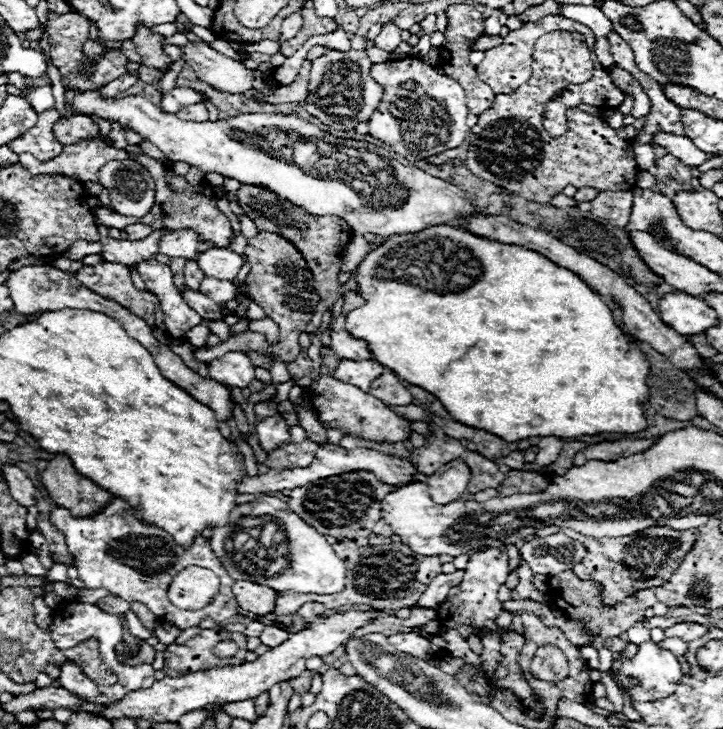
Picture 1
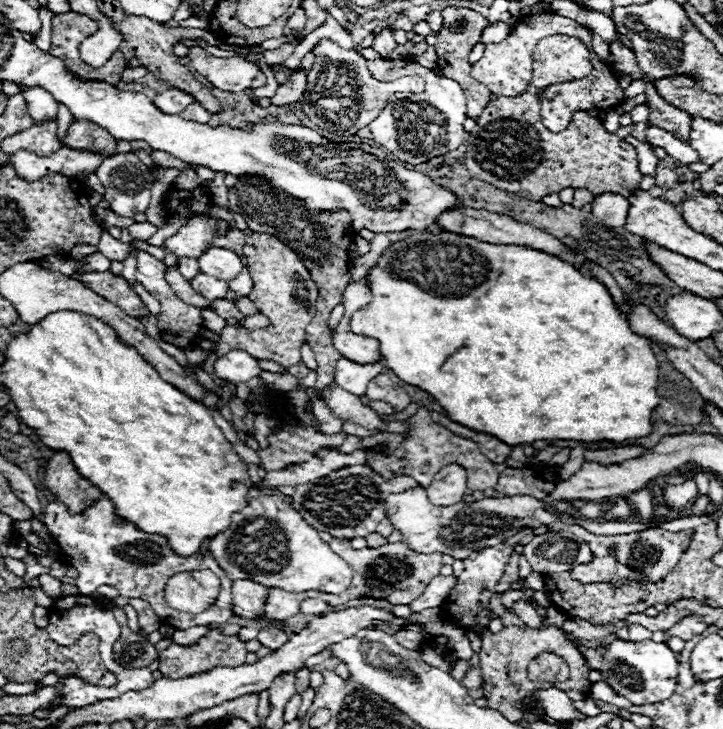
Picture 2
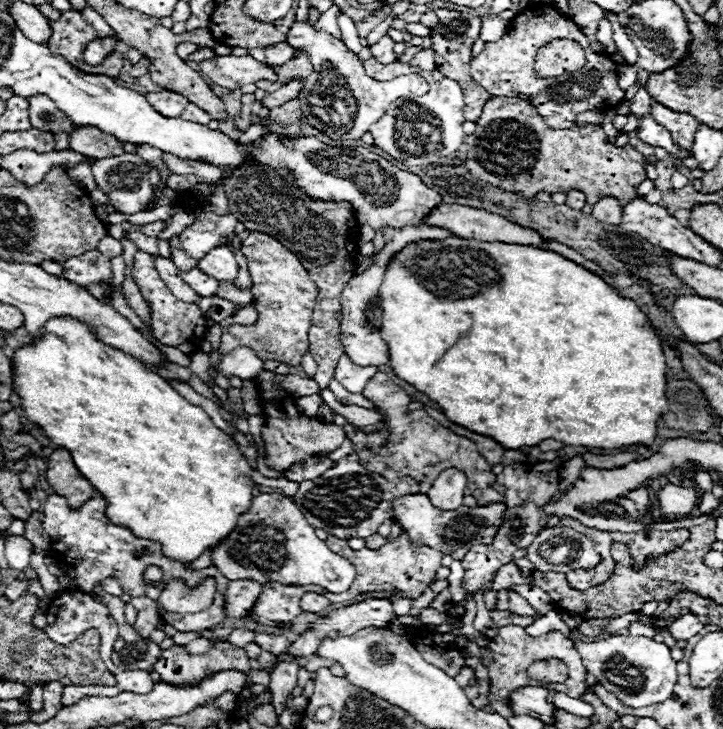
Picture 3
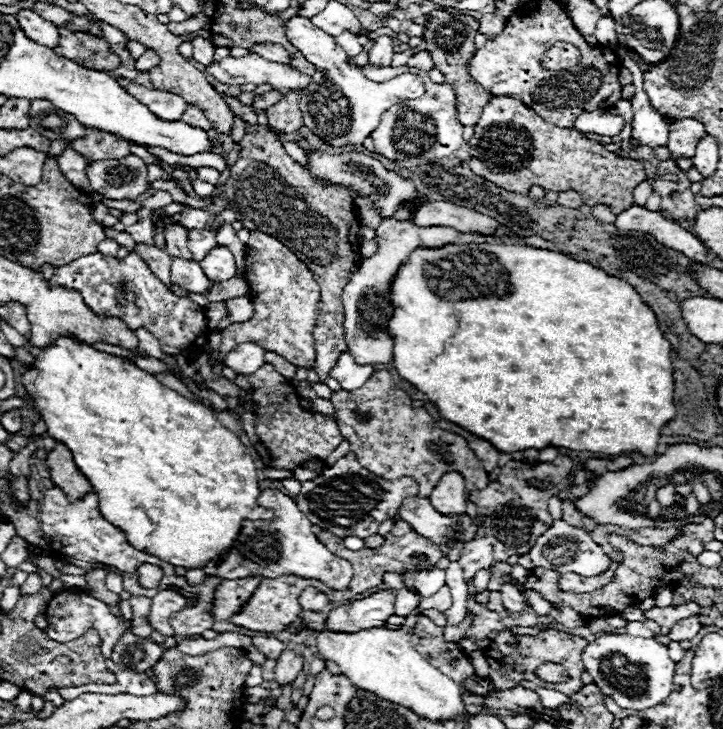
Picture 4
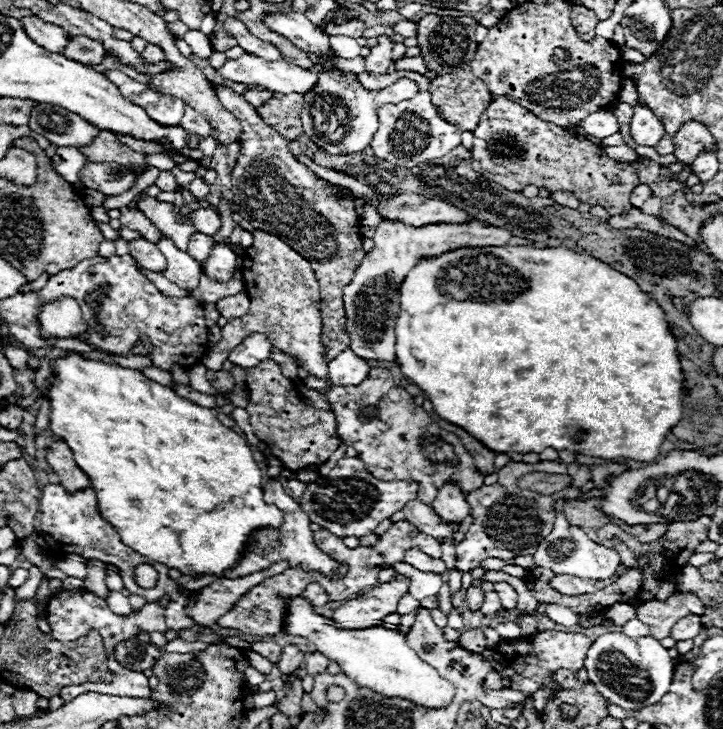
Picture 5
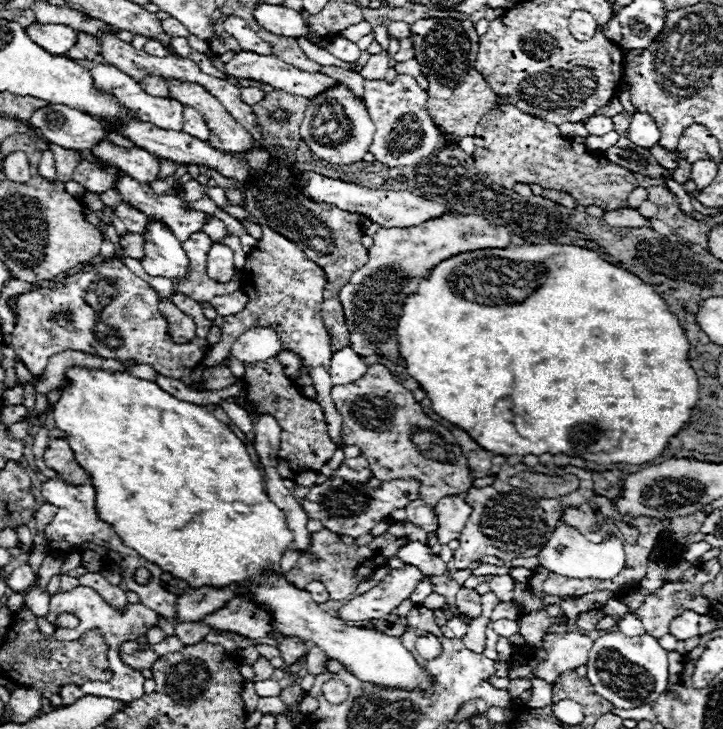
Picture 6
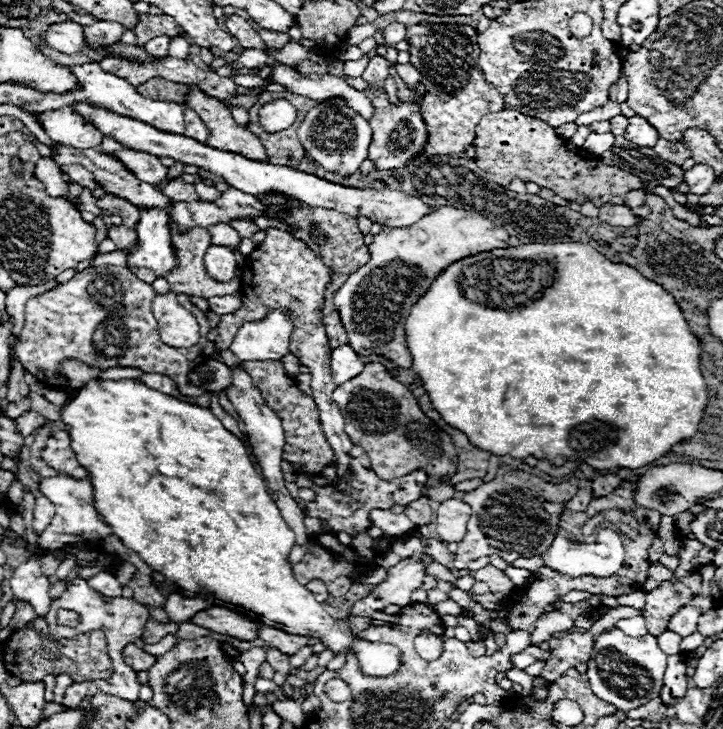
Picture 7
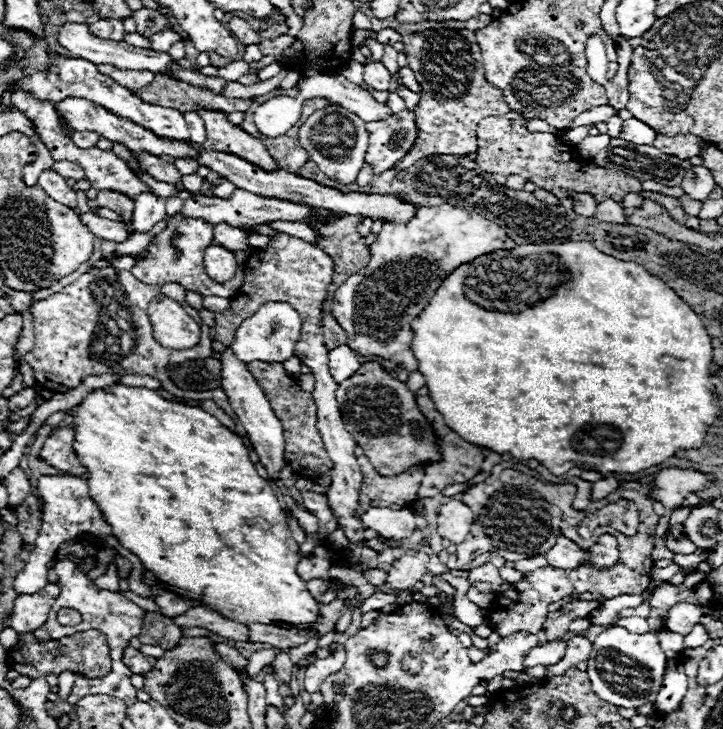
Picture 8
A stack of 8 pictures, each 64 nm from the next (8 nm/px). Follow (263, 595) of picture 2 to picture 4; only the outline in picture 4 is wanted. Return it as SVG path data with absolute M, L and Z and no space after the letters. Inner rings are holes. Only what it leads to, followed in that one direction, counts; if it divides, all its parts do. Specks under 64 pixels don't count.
M260 578L224 580L214 592L216 620L228 620L232 614L238 614L242 610L242 606L252 598L252 594L258 586L260 586Z

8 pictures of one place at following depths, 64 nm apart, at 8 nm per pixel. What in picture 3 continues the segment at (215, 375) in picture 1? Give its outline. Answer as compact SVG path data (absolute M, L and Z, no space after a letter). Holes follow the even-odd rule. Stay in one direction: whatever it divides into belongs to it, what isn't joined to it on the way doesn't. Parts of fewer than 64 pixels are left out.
M236 348L222 356L222 362L216 366L224 376L236 376L240 380L252 380L262 372L262 360L248 348Z

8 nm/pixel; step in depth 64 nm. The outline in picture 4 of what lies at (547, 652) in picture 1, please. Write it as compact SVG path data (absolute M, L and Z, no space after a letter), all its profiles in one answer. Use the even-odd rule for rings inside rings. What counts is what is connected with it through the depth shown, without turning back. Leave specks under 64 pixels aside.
M548 662L548 664L542 664L536 668L536 676L546 680L546 682L566 682L568 680L568 672L562 664L554 664L554 662Z

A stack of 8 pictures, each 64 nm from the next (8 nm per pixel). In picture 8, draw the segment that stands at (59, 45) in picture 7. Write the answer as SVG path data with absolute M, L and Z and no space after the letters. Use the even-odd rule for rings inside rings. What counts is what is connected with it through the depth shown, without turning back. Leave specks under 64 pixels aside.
M64 24L60 26L58 30L58 36L56 36L56 42L58 46L66 48L70 56L80 56L80 58L86 58L90 62L94 62L96 66L98 64L114 64L118 68L130 68L130 70L154 70L154 72L166 72L168 70L168 64L172 62L172 58L168 54L154 54L152 50L144 50L144 48L134 48L130 44L126 44L124 40L120 42L114 42L114 40L102 40L102 38L96 38L90 34L88 26L86 24Z

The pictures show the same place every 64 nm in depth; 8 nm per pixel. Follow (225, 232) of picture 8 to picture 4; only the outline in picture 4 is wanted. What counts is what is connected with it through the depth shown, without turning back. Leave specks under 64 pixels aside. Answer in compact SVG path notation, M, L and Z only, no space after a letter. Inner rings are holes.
M186 206L186 208L178 214L176 222L180 222L180 226L190 228L190 230L192 230L192 228L204 228L204 226L212 224L212 212L208 212L208 210L196 210L196 208Z

